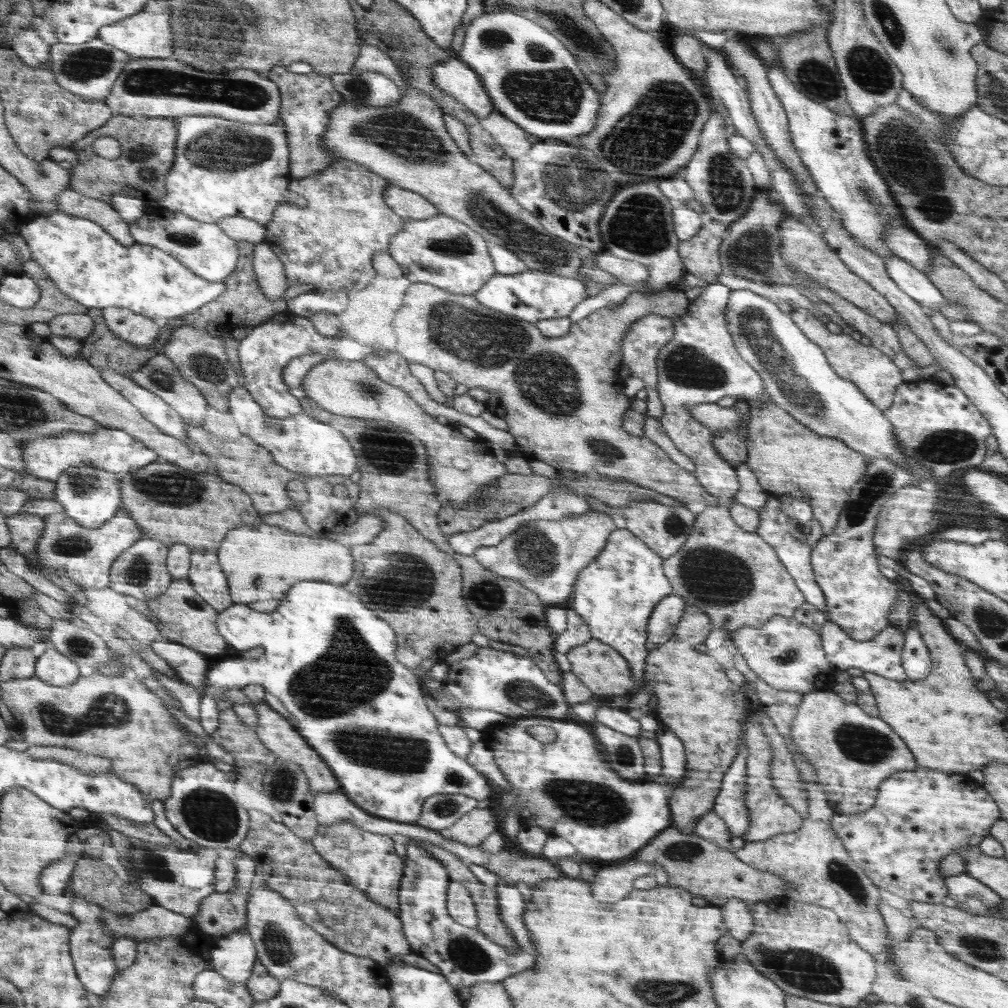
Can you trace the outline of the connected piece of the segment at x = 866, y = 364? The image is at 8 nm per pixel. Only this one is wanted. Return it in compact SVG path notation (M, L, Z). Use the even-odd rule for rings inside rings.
M803 307L794 309L790 314L791 318L801 330L806 338L812 339L826 354L829 365L833 367L838 375L846 380L851 380L862 394L874 404L878 410L885 411L893 406L898 387L904 382L902 380L901 368L899 368L892 358L884 351L878 350L874 345L862 345L852 339L850 335L834 336L832 332L826 330L822 321L816 320L812 313Z

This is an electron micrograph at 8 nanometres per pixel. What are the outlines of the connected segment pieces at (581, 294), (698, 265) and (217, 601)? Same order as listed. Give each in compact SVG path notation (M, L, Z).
M529 269L513 275L496 273L472 295L490 310L509 314L514 319L537 323L547 318L568 317L577 304L588 298L588 290L581 278L566 278L565 275Z
M708 220L692 238L681 242L681 257L690 274L706 283L718 280L722 271L720 250L726 234L727 226Z
M205 548L193 551L189 578L216 610L224 612L235 605L229 576L222 566L218 552Z

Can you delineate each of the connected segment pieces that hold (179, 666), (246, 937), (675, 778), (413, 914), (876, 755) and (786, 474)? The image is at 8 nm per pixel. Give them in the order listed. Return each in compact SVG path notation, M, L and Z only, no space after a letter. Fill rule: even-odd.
M167 639L156 641L153 648L175 670L185 683L199 688L203 693L209 690L210 661L204 653Z
M248 924L244 930L231 934L228 938L219 938L210 949L214 970L229 978L232 982L245 984L253 974L256 964L257 947L250 938Z
M644 716L640 718L642 736L657 739L661 747L661 758L663 772L660 774L662 779L671 782L671 785L679 784L681 778L687 772L687 758L684 750L685 744L670 730L658 726L656 718Z
M415 841L409 842L406 846L406 861L404 861L403 879L400 888L400 904L398 907L399 918L402 926L405 927L405 936L409 940L412 952L422 955L428 962L433 962L441 969L441 973L449 978L449 982L454 989L460 986L466 988L473 987L481 982L500 982L512 974L521 973L529 969L535 962L536 958L526 951L511 953L506 952L502 946L490 942L477 926L469 928L462 926L457 920L454 920L448 912L448 890L450 884L449 872L442 863L429 853L416 846Z
M833 690L818 691L803 695L797 716L791 724L791 737L797 748L795 753L802 755L814 768L827 801L841 816L853 816L874 806L878 785L888 776L902 771L911 771L918 762L903 738L879 716L867 713L861 706L844 702Z
M766 395L764 406L750 402L750 424L746 441L748 467L768 494L777 496L784 492L802 490L810 496L813 516L822 525L824 537L838 527L841 513L852 496L854 486L866 470L864 456L852 450L846 442L836 438L818 436L804 424L792 418L784 409L776 406Z

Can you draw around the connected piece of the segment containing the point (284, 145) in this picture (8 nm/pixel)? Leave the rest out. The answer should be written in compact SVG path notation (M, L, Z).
M216 115L181 116L175 117L175 123L179 132L177 160L167 178L170 192L160 200L163 209L183 212L200 222L212 224L230 215L240 215L266 225L283 202L306 208L307 200L289 189L292 172L289 170L288 134L285 134L281 118L273 124L250 124Z

